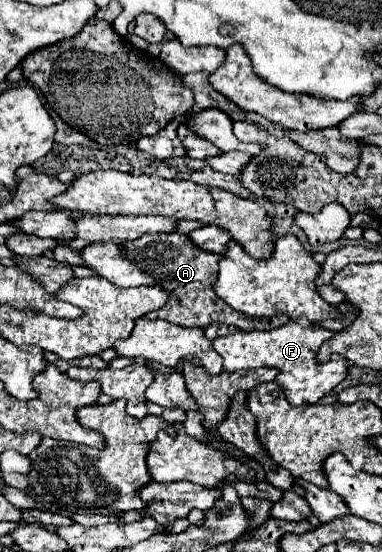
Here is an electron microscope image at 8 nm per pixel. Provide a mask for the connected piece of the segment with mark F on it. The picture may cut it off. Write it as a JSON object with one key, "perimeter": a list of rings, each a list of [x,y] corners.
{"perimeter":[[[291,320],[275,330],[253,330],[253,332],[235,332],[229,336],[221,336],[213,340],[215,352],[223,358],[223,368],[227,372],[253,370],[261,366],[273,366],[279,370],[275,382],[281,390],[285,390],[289,404],[315,404],[319,398],[329,394],[345,376],[347,364],[343,358],[331,358],[327,364],[319,364],[315,354],[319,346],[331,338],[333,332],[323,330],[321,326],[313,326],[307,320]]]}

